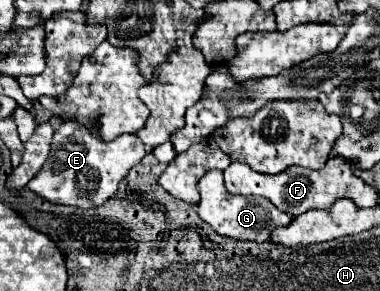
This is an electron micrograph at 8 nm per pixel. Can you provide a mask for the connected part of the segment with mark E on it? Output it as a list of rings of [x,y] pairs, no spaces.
[[[65,121],[51,141],[51,153],[41,171],[27,183],[27,187],[49,203],[71,205],[81,209],[99,207],[115,197],[119,183],[127,177],[131,167],[147,155],[145,145],[137,135],[121,135],[111,143],[95,137],[87,127]]]

